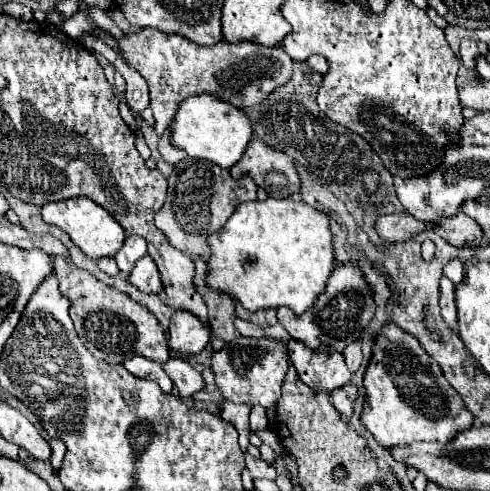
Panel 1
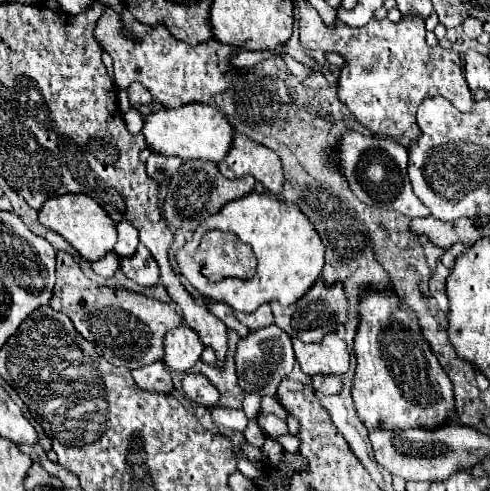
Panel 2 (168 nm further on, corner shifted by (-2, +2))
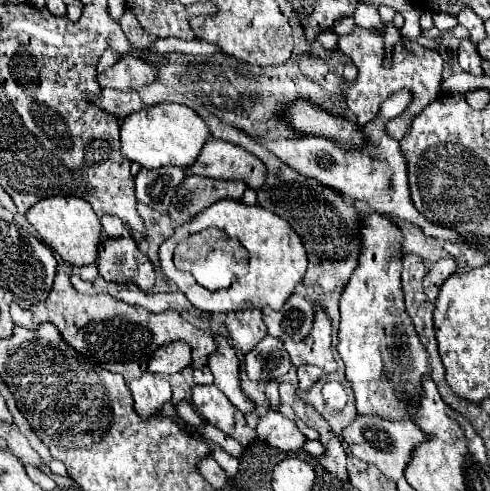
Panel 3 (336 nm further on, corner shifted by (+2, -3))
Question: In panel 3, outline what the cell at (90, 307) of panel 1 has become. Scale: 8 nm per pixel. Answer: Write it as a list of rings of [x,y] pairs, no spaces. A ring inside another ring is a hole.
[[[62,271],[56,273],[54,287],[44,303],[34,305],[30,309],[20,309],[12,305],[10,311],[14,323],[26,329],[38,329],[42,323],[52,323],[70,347],[86,355],[102,369],[110,373],[120,373],[126,381],[138,379],[138,375],[142,375],[148,369],[150,355],[164,343],[170,341],[188,343],[196,353],[196,367],[204,367],[208,363],[208,355],[216,351],[212,333],[196,329],[180,315],[180,311],[168,309],[162,313],[150,313],[142,307],[122,303],[106,293],[98,293],[98,295],[78,293],[72,287],[70,277]]]

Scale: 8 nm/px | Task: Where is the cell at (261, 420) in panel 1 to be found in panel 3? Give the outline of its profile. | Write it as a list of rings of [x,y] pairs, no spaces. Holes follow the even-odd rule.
[[[268,411],[266,415],[262,415],[256,427],[256,433],[258,433],[258,439],[282,451],[298,451],[306,443],[306,437],[296,427],[296,423],[278,411]]]

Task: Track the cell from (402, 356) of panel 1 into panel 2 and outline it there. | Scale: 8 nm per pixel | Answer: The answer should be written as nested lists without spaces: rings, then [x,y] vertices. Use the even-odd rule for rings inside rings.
[[[370,292],[360,302],[360,328],[354,338],[358,356],[352,398],[368,430],[436,430],[456,416],[452,380],[446,376],[420,332],[414,312],[396,294]]]

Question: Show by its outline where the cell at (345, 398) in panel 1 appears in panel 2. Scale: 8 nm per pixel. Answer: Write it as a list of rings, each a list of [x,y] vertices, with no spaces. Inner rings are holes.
[[[314,376],[312,386],[316,392],[324,396],[334,396],[342,392],[342,378],[340,376]]]

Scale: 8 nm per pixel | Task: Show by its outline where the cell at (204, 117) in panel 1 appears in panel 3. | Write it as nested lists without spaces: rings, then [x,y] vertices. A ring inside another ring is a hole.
[[[158,103],[126,115],[120,127],[120,151],[128,161],[136,161],[150,171],[166,165],[188,167],[200,155],[208,137],[210,131],[206,121],[190,107],[178,103]]]

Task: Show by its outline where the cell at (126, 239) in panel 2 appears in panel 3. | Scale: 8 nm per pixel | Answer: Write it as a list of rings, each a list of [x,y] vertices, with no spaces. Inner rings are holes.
[[[100,215],[100,223],[102,223],[102,229],[108,237],[122,237],[122,231],[124,231],[124,225],[118,217],[112,217],[112,215]]]

